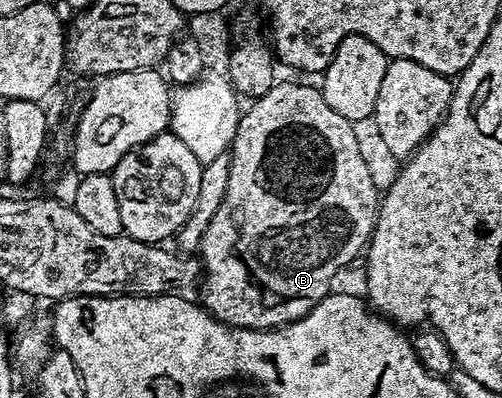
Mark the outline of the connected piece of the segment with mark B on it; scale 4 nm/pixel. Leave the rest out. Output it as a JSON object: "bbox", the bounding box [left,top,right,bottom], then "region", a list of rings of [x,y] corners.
{"bbox":[200,83,380,328],"region":[[[275,83],[263,96],[257,97],[250,109],[243,111],[238,118],[236,138],[230,143],[230,169],[228,170],[228,191],[224,194],[224,202],[220,202],[220,210],[208,222],[208,230],[202,232],[200,249],[200,303],[206,311],[211,312],[217,320],[231,324],[237,328],[278,328],[282,324],[290,324],[293,320],[304,318],[312,306],[316,306],[330,295],[334,275],[341,268],[346,268],[354,259],[363,255],[369,245],[370,236],[374,233],[374,222],[378,215],[380,188],[374,185],[374,176],[370,173],[370,164],[358,145],[358,136],[354,133],[355,125],[344,114],[336,114],[328,102],[324,102],[324,94],[310,84]]]}

